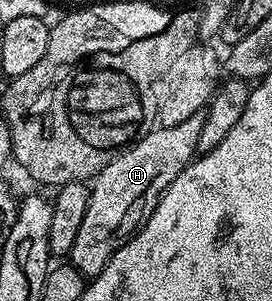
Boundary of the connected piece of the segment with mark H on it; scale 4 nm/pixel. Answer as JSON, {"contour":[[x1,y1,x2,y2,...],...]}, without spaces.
{"contour":[[203,112,181,120,181,124,152,128,133,145,118,151,114,160,95,175,89,186,91,195,85,221,77,231,77,241,69,255,70,265,76,266,84,279,97,277,107,267,109,260,143,225,147,215,155,211,155,203,167,185,196,157,201,124,205,124]]}

